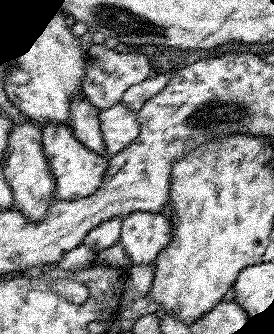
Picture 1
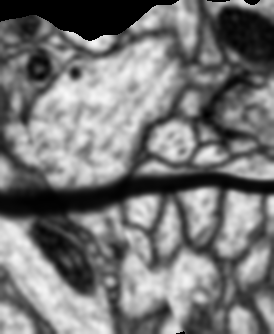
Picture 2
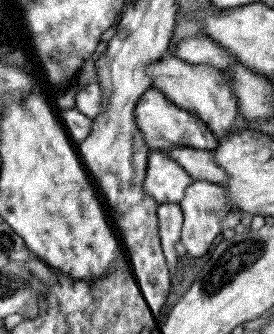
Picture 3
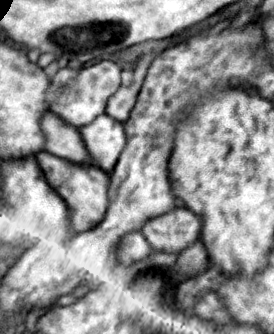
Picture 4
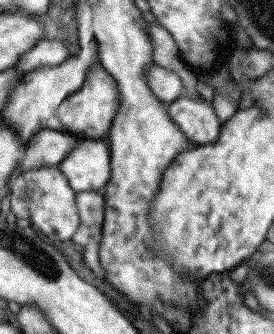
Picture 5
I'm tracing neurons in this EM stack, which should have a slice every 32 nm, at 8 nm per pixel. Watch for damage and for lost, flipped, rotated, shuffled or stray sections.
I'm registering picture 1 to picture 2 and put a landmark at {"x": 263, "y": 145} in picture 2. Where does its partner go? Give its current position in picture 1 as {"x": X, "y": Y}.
{"x": 56, "y": 269}

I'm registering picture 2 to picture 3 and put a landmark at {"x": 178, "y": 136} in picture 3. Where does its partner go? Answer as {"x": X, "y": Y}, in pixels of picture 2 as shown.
{"x": 189, "y": 208}

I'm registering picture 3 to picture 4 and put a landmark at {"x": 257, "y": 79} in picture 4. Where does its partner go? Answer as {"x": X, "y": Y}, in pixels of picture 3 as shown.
{"x": 93, "y": 295}

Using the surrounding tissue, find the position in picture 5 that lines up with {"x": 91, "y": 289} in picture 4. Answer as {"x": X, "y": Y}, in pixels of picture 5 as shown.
{"x": 161, "y": 26}

